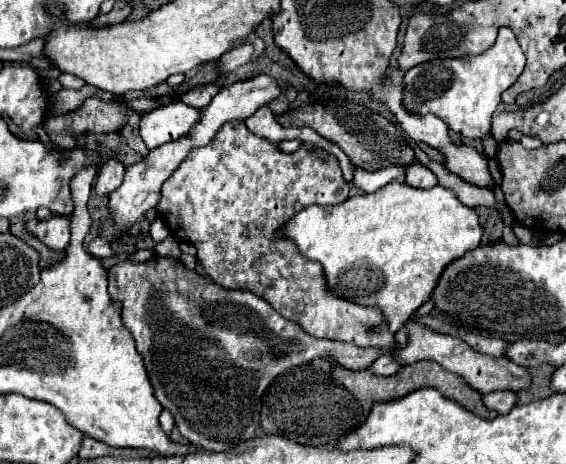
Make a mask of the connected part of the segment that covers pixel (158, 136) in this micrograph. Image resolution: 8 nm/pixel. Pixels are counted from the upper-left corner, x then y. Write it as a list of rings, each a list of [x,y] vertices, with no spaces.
[[[171,101],[161,105],[141,117],[139,133],[149,149],[155,149],[163,143],[183,137],[191,125],[199,119],[199,109],[193,109],[185,103]]]

